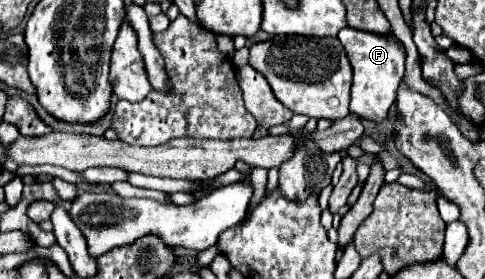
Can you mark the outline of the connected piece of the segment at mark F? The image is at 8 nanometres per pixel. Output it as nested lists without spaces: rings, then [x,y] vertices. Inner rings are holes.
[[[342,28],[338,32],[338,40],[342,42],[348,60],[354,70],[354,84],[352,84],[352,102],[350,112],[358,114],[360,118],[380,122],[386,118],[390,106],[396,100],[398,86],[404,76],[404,62],[406,62],[406,50],[402,42],[394,34],[374,34],[364,32],[356,28]]]

